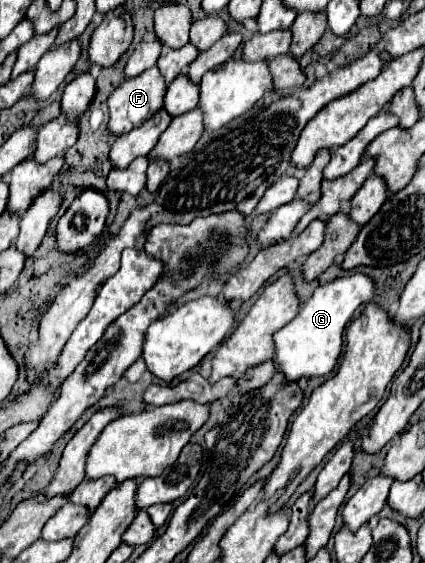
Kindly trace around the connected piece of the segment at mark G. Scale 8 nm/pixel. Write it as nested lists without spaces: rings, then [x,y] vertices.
[[[353,274],[347,278],[337,278],[313,292],[313,296],[301,306],[301,312],[279,332],[275,332],[275,354],[273,364],[279,374],[283,374],[283,382],[299,382],[301,378],[317,378],[329,374],[341,352],[343,352],[343,332],[355,310],[371,302],[375,298],[375,282],[365,274]]]

